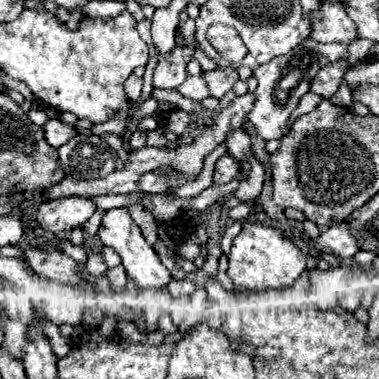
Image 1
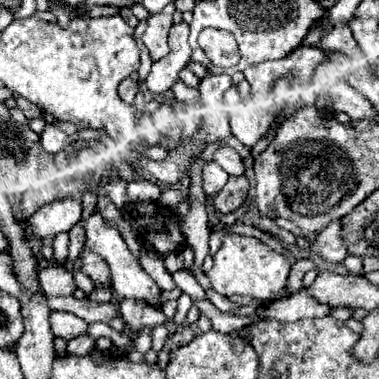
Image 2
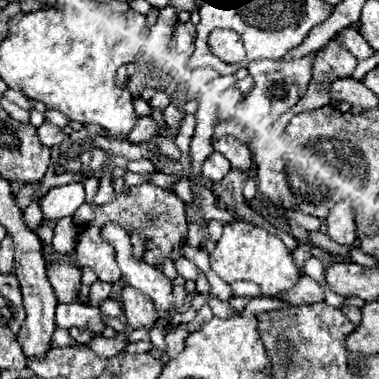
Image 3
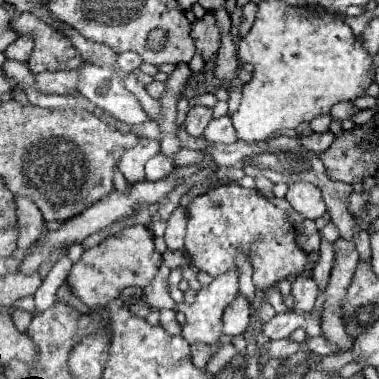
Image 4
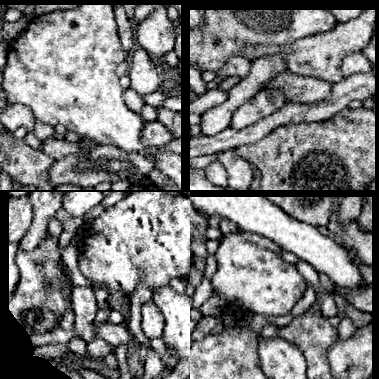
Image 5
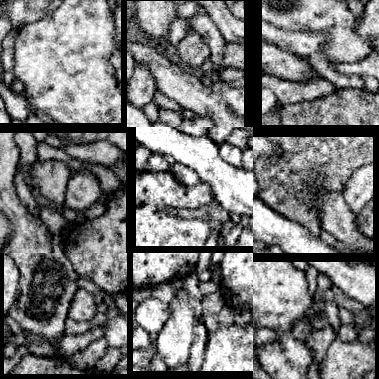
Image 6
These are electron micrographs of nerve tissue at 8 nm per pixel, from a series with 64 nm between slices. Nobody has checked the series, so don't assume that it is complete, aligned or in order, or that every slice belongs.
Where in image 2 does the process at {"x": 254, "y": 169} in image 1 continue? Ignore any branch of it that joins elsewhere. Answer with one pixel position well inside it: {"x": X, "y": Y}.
{"x": 228, "y": 201}

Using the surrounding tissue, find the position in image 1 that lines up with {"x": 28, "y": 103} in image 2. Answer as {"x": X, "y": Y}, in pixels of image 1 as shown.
{"x": 34, "y": 98}

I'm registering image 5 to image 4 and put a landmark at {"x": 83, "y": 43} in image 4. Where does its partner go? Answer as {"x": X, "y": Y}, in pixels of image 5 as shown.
{"x": 290, "y": 53}

